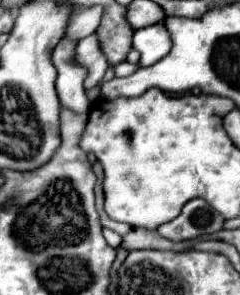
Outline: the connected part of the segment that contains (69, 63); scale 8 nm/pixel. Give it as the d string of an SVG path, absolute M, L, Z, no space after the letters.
M63 38L53 50L53 64L57 68L57 94L65 108L69 108L75 114L85 114L89 110L89 100L85 98L83 88L87 72L73 60L75 44L77 42Z

